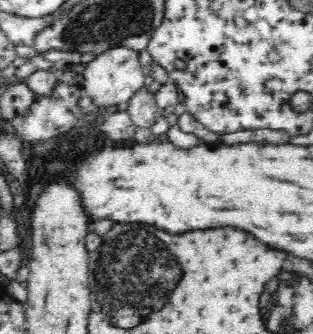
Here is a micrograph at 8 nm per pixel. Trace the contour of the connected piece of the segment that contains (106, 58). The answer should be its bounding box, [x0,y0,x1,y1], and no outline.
[79,46,146,111]

